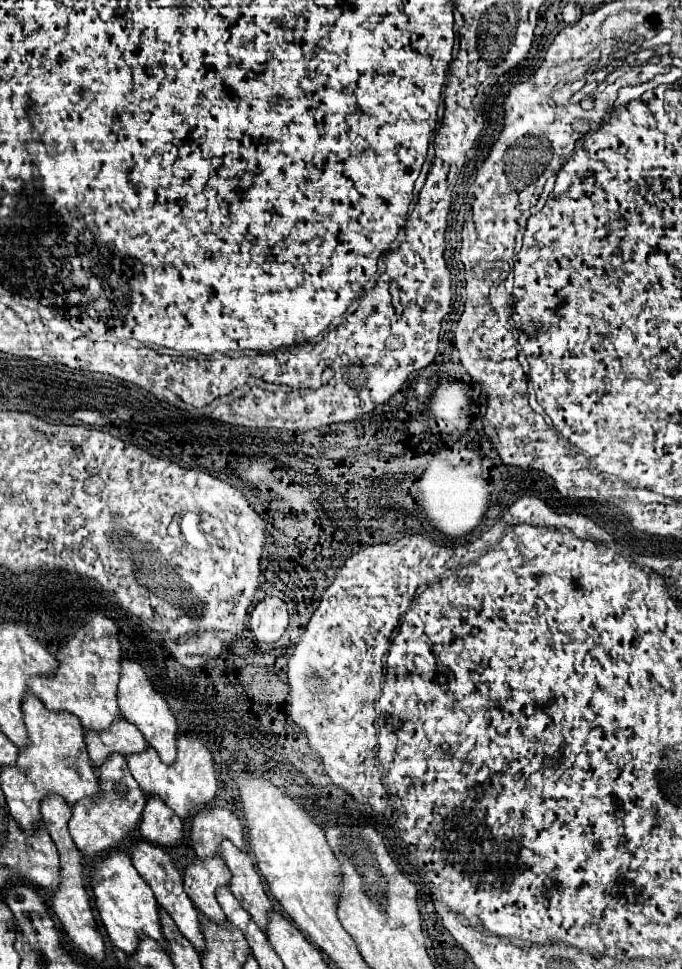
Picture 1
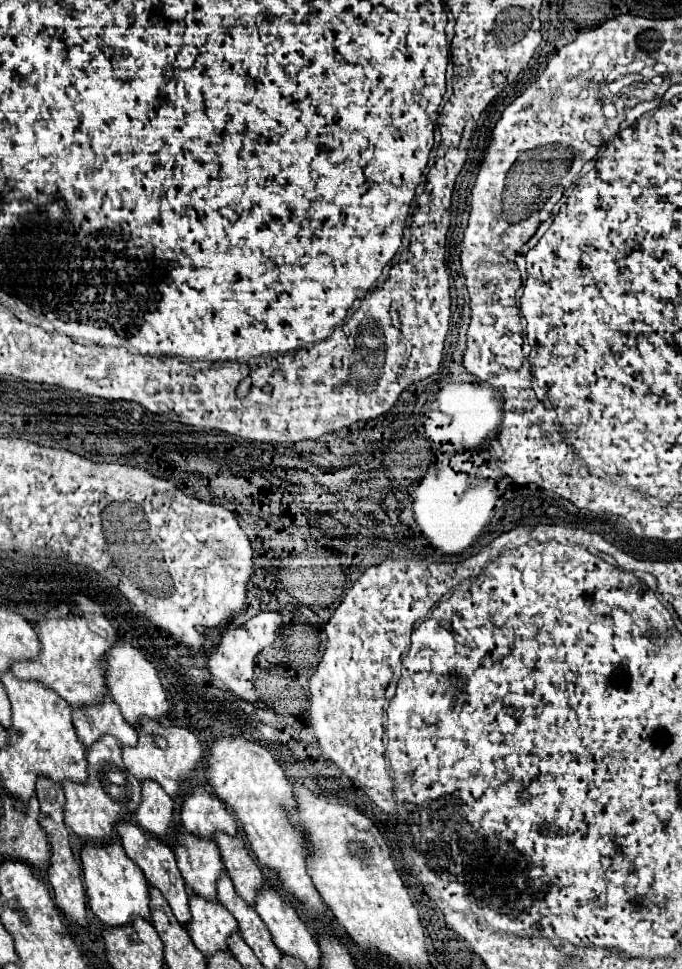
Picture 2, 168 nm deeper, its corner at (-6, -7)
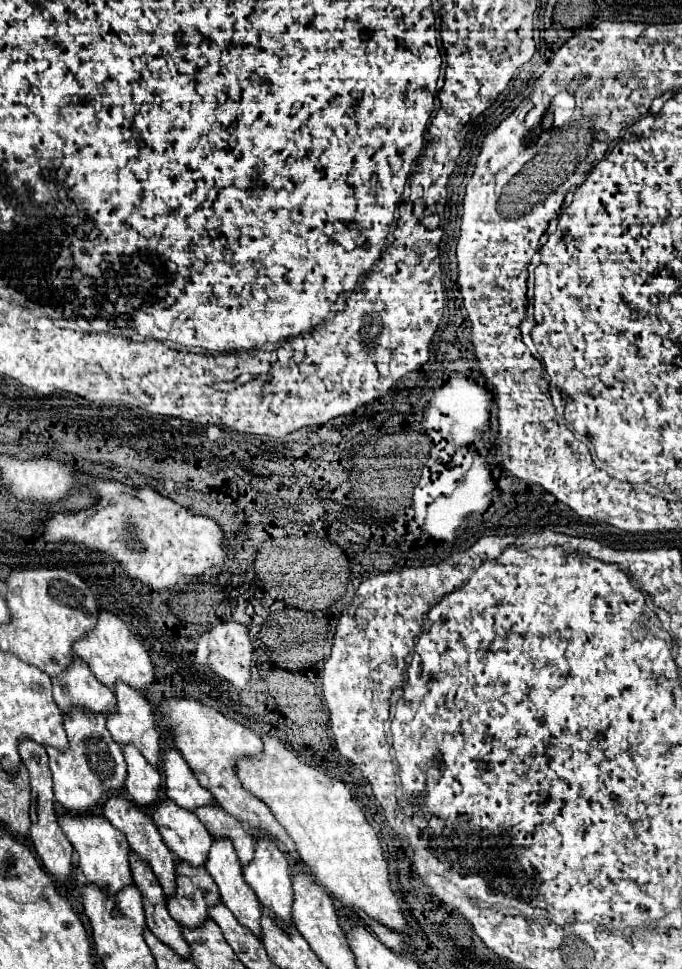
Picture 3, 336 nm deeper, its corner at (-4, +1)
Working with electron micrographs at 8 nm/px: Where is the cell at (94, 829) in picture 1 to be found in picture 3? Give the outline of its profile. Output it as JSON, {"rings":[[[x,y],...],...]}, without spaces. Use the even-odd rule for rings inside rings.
{"rings":[[[73,709],[73,713],[63,715],[63,727],[69,739],[69,749],[59,751],[45,747],[49,755],[49,769],[53,775],[55,799],[71,813],[87,813],[103,795],[119,793],[127,777],[125,757],[121,747],[113,741],[105,727],[105,715],[87,715],[85,709]]]}

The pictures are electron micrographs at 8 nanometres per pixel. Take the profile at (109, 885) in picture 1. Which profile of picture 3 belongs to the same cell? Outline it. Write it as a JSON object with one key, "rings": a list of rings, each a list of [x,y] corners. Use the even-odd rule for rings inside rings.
{"rings":[[[65,813],[65,815],[59,815],[59,827],[65,831],[69,841],[73,843],[73,849],[79,853],[79,869],[83,871],[89,883],[95,883],[109,893],[117,893],[123,887],[131,885],[133,877],[131,877],[129,861],[127,861],[127,855],[129,855],[127,839],[105,817],[101,815],[73,817]]]}

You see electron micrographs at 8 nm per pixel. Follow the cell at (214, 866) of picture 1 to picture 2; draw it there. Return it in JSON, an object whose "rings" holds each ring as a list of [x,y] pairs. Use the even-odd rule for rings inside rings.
{"rings":[[[181,831],[181,839],[175,847],[175,857],[185,885],[207,901],[217,899],[217,881],[225,873],[219,847],[211,839],[199,839],[187,831]]]}

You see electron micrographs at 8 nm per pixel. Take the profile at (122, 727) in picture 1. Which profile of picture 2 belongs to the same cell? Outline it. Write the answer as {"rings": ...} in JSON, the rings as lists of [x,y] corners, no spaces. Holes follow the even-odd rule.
{"rings":[[[105,699],[99,707],[93,707],[93,709],[75,709],[73,711],[73,725],[77,729],[77,737],[79,741],[85,745],[85,747],[91,747],[95,741],[99,741],[101,737],[105,735],[113,735],[123,747],[135,747],[137,745],[137,729],[131,727],[123,715],[119,713],[119,707],[109,699]]]}

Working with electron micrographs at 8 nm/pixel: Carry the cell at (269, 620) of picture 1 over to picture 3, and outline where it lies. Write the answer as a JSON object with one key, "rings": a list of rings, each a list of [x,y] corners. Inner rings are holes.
{"rings":[[[219,623],[211,631],[203,633],[197,643],[197,663],[207,671],[213,671],[217,677],[233,683],[235,687],[243,689],[251,681],[251,659],[253,647],[249,639],[249,629],[241,623]]]}

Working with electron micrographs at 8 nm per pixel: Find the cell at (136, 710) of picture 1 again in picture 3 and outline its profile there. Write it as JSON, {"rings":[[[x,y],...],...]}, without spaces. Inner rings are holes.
{"rings":[[[107,609],[99,611],[95,629],[87,637],[81,637],[81,641],[75,643],[75,655],[85,659],[89,663],[91,671],[95,673],[95,677],[103,685],[107,685],[111,691],[115,689],[117,681],[123,681],[137,691],[145,691],[155,679],[153,663],[151,663],[145,647],[135,639],[135,635],[129,631],[129,627],[113,611],[107,611]]]}

